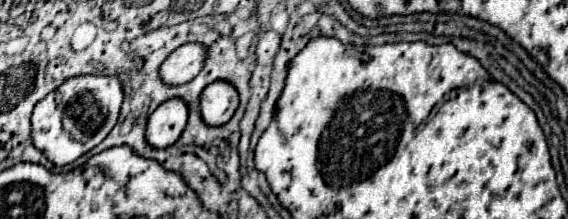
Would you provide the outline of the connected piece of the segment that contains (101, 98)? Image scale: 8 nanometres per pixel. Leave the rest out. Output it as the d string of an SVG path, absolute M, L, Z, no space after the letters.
M79 75L67 79L63 85L41 99L31 117L31 139L33 145L53 163L67 165L99 145L113 125L117 123L123 101L123 87L117 77Z

